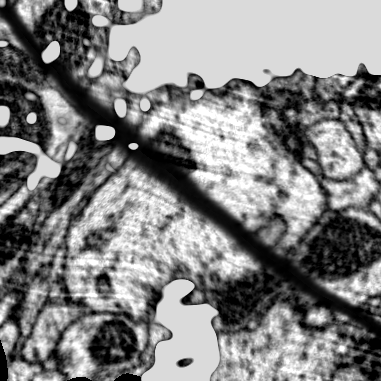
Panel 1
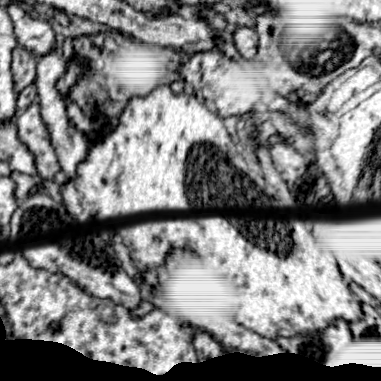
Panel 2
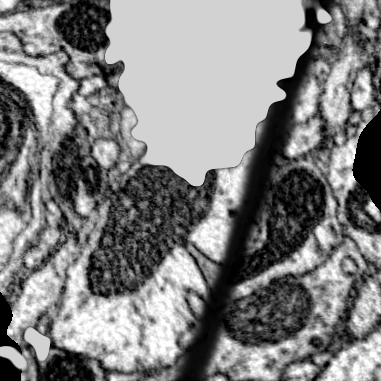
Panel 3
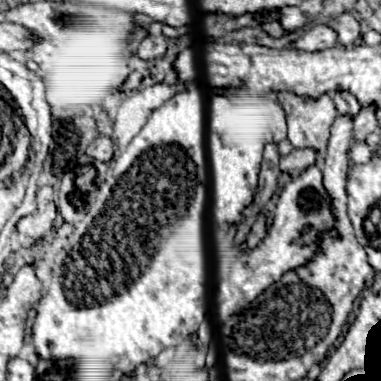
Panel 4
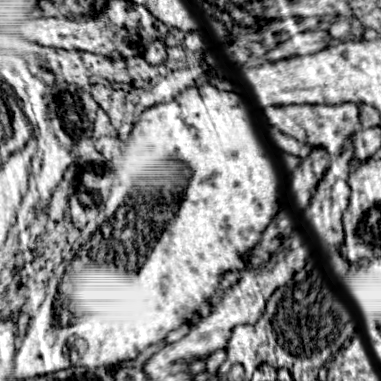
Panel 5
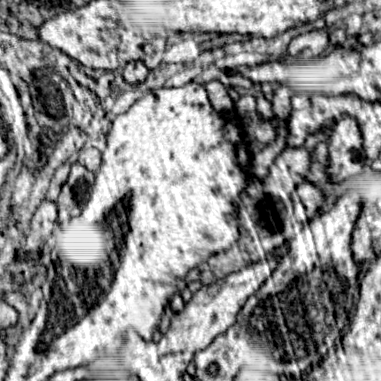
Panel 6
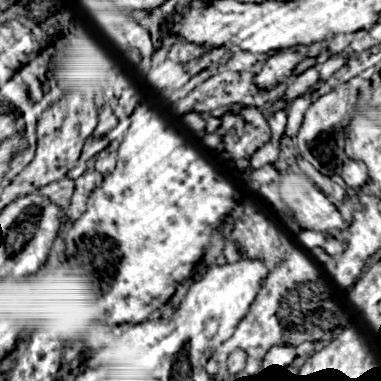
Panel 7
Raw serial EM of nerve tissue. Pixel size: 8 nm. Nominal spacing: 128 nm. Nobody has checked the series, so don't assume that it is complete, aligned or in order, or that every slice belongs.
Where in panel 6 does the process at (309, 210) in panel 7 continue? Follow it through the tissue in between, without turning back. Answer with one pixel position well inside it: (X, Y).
(308, 198)

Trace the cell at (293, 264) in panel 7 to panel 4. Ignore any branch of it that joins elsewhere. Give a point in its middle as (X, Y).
(270, 345)

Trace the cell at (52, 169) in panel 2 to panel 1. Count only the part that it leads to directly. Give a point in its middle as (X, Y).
(340, 156)

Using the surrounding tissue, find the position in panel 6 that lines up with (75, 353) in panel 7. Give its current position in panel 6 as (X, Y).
(66, 360)

